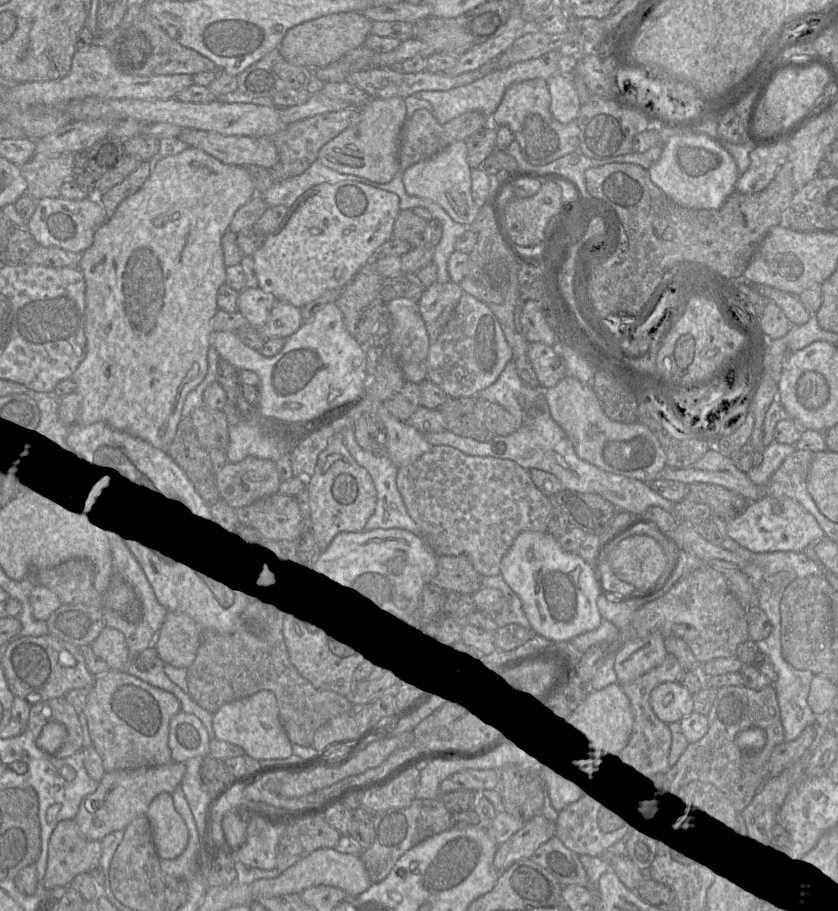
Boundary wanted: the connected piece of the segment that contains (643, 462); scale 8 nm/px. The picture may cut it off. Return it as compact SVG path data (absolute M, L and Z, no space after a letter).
M565 376L555 386L544 390L551 417L572 442L577 456L610 473L651 483L667 466L667 456L655 434L645 425L621 423L609 419L591 384Z

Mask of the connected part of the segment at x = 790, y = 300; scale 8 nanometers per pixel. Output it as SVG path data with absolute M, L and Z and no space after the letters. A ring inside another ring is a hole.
M751 285L766 299L775 302L793 325L803 325L810 319L810 313L806 310L798 296L768 285Z

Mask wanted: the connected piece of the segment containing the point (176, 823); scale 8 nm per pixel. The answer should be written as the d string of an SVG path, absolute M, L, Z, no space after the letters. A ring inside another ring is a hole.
M170 793L158 794L146 811L156 853L160 859L174 859L186 849L188 828L177 813Z

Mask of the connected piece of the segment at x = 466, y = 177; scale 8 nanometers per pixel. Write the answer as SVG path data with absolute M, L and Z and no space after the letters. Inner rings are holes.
M456 141L436 155L420 161L402 172L402 179L407 194L428 198L439 204L457 223L469 227L479 214L471 191L471 167L467 162L465 141Z

